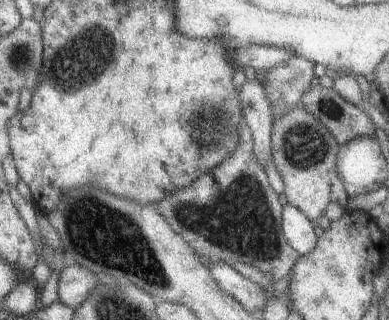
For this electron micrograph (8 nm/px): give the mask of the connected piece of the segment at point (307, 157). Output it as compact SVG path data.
M301 102L279 118L273 116L271 156L283 180L283 194L287 196L287 204L299 208L313 224L317 224L315 220L323 216L327 204L337 202L345 206L345 200L349 198L337 176L337 152L339 144L333 134L309 110L305 110Z

